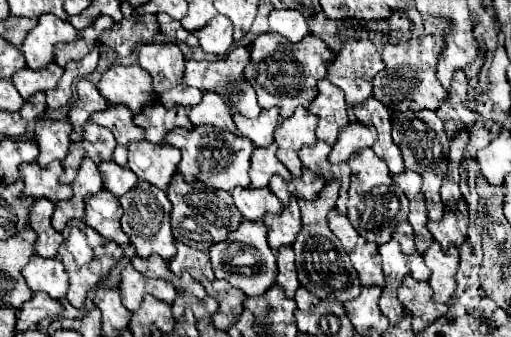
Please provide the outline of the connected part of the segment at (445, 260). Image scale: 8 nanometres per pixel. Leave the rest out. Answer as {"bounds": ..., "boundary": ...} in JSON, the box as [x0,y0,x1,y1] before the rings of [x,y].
{"bounds":[424,241,460,303],"boundary":[[[434,241],[432,247],[424,253],[424,261],[432,271],[428,283],[434,291],[436,303],[450,303],[456,291],[456,271],[460,267],[458,249],[450,247],[448,251],[442,251]]]}

